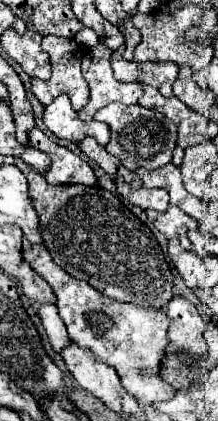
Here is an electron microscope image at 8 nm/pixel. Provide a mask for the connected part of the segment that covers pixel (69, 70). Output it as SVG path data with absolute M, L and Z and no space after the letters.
M46 35L42 39L42 49L50 55L52 77L50 81L32 81L34 97L46 107L58 95L68 95L72 99L72 107L80 111L90 99L88 83L80 73L80 45L74 39Z

